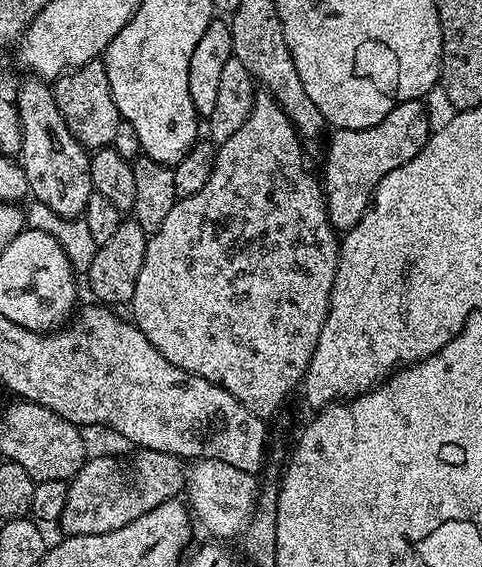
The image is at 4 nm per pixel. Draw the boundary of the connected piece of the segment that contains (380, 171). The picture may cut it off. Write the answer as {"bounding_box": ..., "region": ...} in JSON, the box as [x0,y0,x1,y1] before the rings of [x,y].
{"bounding_box":[322,100,430,231],"region":[[[423,100],[407,101],[394,107],[394,111],[390,111],[390,115],[386,115],[386,119],[382,119],[382,123],[374,123],[374,127],[336,129],[333,134],[332,138],[330,138],[331,136],[327,138],[327,141],[329,140],[328,154],[324,157],[324,173],[322,172],[324,198],[328,201],[328,218],[333,229],[347,231],[353,229],[360,222],[362,215],[368,210],[368,204],[372,201],[372,193],[383,177],[390,175],[390,171],[402,167],[402,163],[410,163],[410,159],[414,159],[414,155],[418,155],[425,143],[428,142],[430,130],[426,107]]]}

